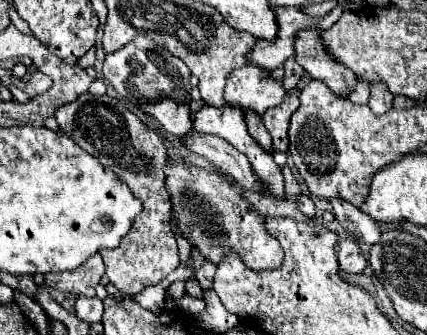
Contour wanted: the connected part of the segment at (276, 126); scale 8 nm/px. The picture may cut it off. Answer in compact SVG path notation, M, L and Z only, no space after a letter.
M299 86L285 94L283 104L279 104L275 108L269 108L265 112L265 126L267 126L267 130L273 138L273 152L277 152L277 150L287 152L289 120L291 120L291 114L297 110L297 106L299 106Z

